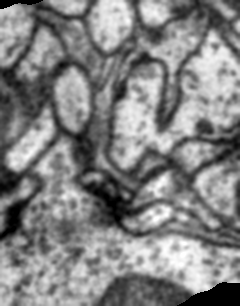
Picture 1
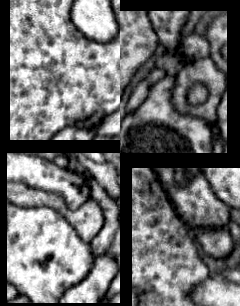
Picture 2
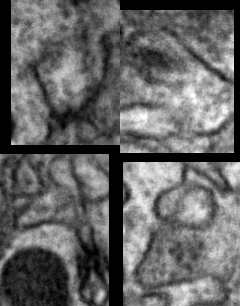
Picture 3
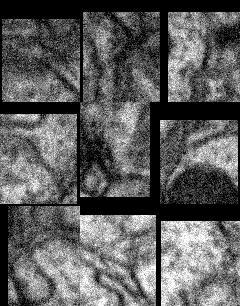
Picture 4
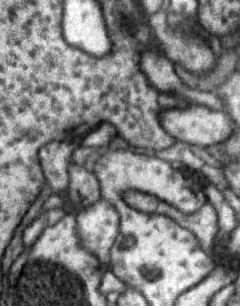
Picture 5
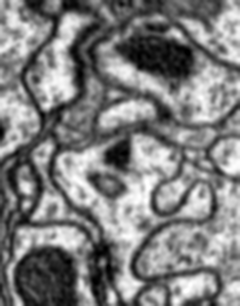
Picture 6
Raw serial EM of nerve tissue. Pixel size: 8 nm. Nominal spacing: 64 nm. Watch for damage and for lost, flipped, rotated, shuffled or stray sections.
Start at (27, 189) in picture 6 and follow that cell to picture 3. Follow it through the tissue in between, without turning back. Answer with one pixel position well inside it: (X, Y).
(27, 182)

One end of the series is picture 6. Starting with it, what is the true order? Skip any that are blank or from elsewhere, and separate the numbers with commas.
6, 3, 4, 1, 5, 2

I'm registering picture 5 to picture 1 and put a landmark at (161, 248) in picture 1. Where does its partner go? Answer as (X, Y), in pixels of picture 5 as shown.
(18, 172)

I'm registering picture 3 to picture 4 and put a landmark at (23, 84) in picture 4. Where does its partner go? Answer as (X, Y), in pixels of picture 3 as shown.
(176, 74)

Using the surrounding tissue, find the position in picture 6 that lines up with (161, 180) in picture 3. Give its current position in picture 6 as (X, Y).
(159, 172)

